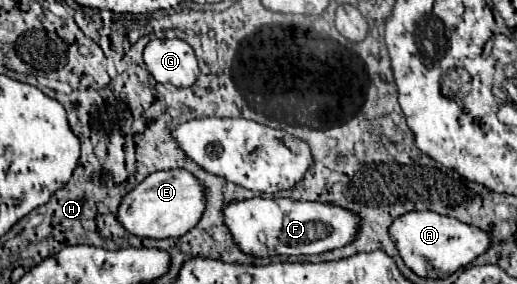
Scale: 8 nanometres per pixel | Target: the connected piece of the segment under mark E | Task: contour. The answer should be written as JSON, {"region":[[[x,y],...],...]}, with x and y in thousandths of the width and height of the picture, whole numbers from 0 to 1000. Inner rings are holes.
{"region":[[[358,595],[300,602],[261,665],[253,665],[230,715],[226,778],[265,835],[323,842],[350,835],[373,806],[393,757],[393,651]]]}

